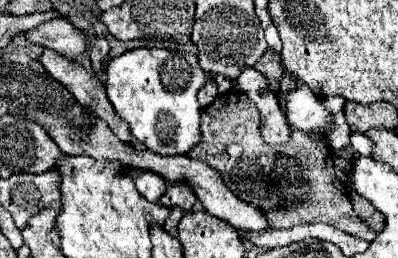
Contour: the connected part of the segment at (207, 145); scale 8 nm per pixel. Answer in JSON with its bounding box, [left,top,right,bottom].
[188,92,376,242]

